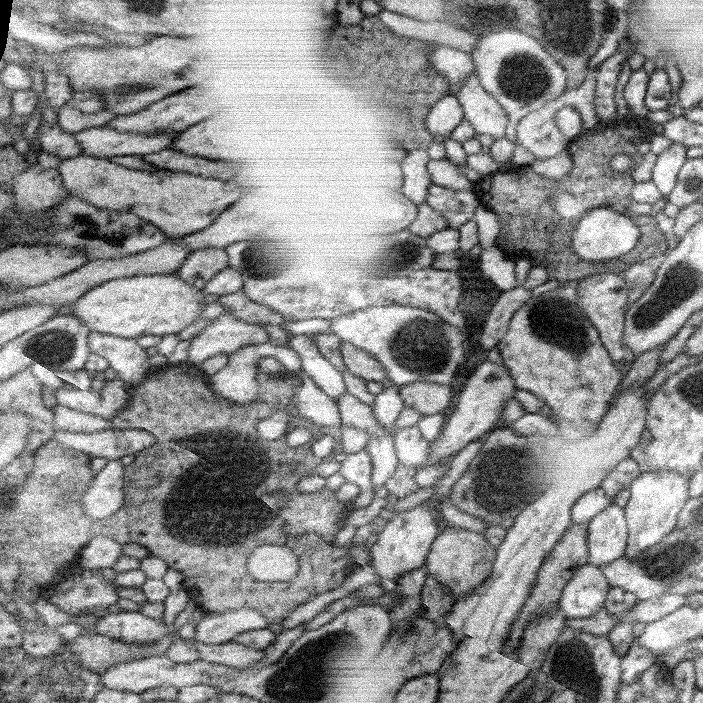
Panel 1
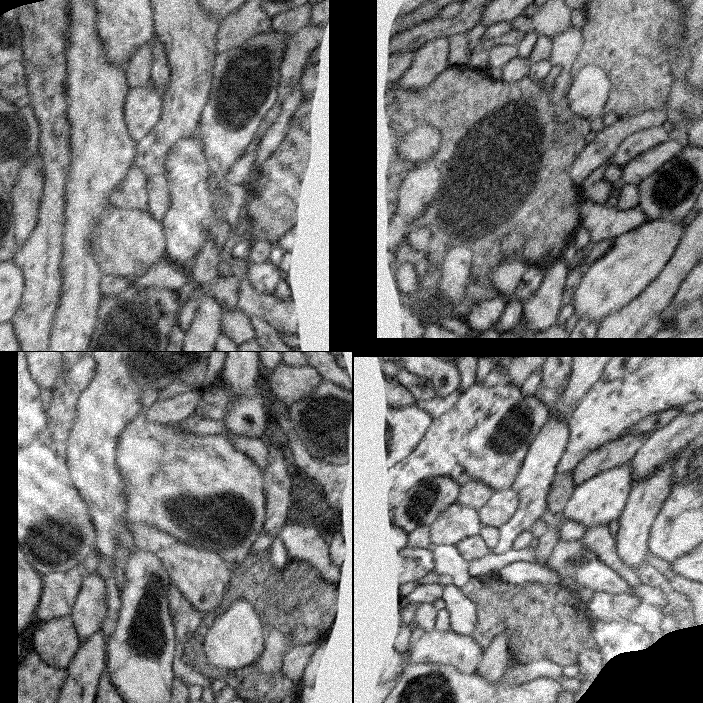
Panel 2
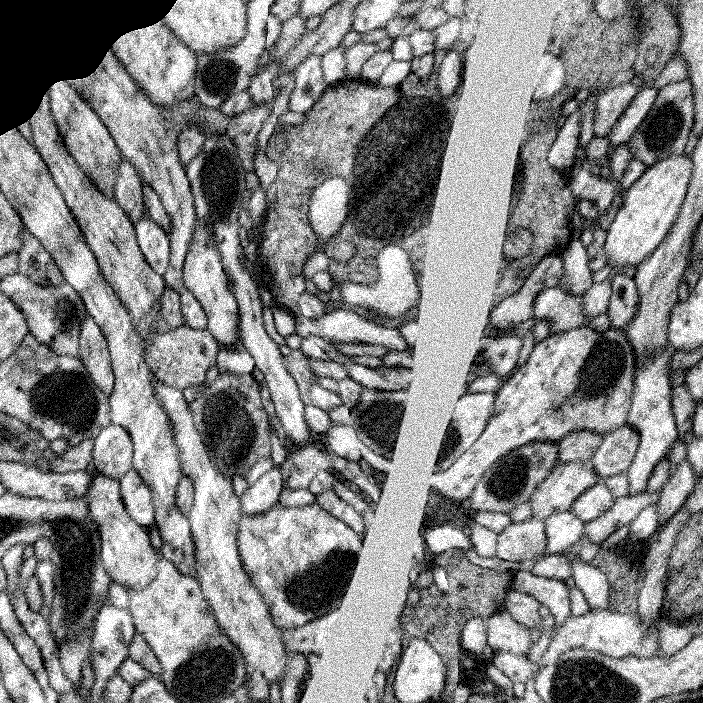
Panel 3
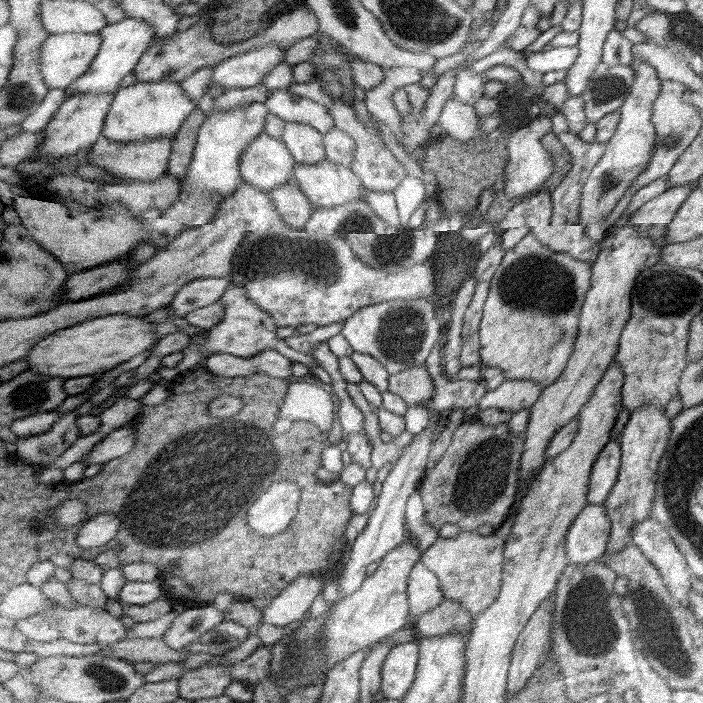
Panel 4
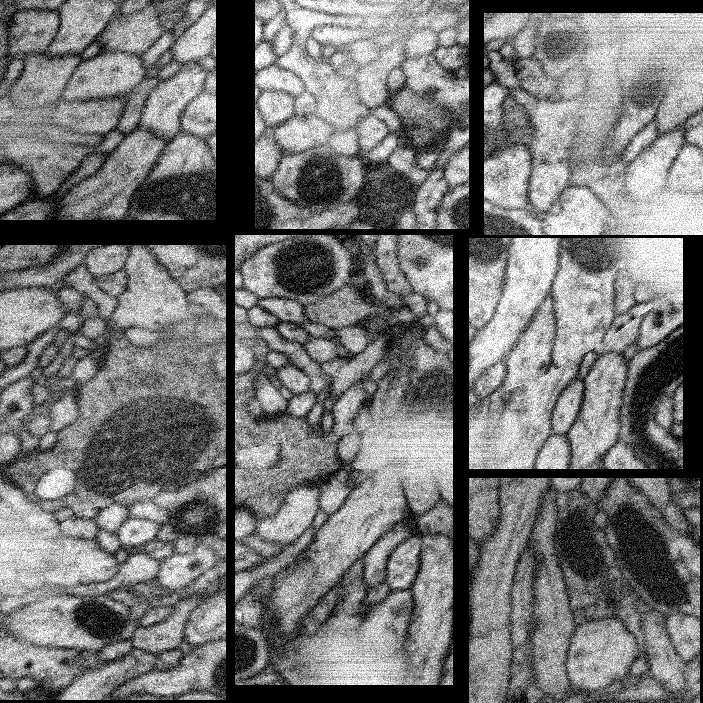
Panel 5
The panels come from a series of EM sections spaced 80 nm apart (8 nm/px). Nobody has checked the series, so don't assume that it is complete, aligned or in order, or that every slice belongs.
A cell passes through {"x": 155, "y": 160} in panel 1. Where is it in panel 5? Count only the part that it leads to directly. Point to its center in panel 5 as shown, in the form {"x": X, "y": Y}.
{"x": 100, "y": 116}

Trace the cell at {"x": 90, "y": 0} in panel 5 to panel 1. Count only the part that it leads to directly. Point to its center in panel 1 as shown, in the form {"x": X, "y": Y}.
{"x": 174, "y": 114}

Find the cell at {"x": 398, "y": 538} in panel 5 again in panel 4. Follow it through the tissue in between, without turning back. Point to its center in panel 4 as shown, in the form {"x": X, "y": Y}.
{"x": 372, "y": 672}

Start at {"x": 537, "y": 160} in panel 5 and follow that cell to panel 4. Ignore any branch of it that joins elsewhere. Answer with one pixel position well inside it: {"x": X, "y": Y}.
{"x": 567, "y": 198}

